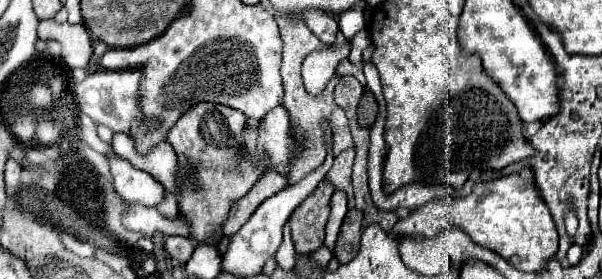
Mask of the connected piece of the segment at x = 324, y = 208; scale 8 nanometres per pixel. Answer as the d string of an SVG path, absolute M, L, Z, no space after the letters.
M321 181L317 189L293 211L289 225L293 233L293 243L297 253L313 253L323 245L323 229L329 215L329 199L333 195L333 185Z

